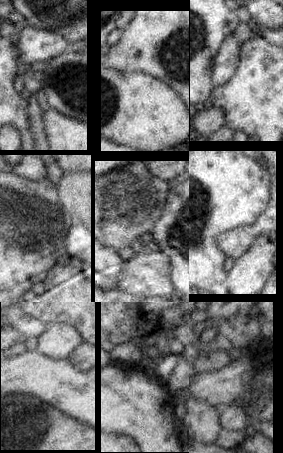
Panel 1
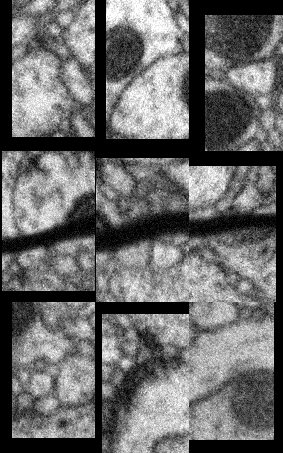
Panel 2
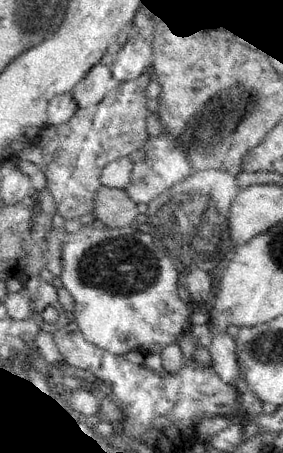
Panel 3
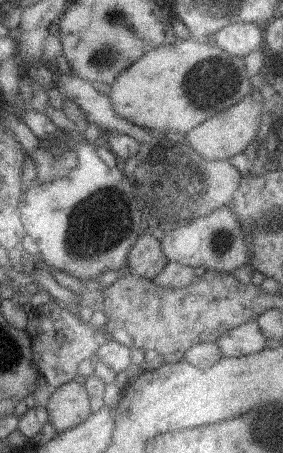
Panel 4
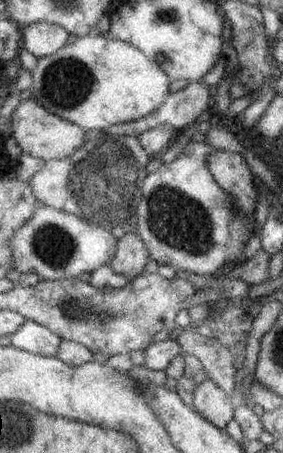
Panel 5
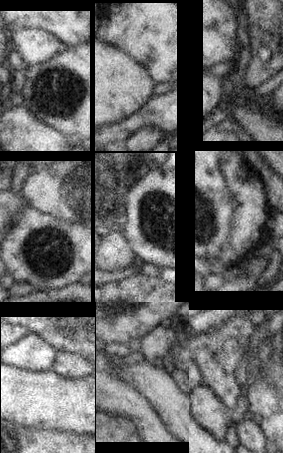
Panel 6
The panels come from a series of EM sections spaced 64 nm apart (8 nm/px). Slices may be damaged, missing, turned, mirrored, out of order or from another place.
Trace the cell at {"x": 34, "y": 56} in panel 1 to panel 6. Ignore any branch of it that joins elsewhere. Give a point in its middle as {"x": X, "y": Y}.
{"x": 38, "y": 45}

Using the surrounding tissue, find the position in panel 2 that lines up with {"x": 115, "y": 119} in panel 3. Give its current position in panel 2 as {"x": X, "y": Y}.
{"x": 201, "y": 300}

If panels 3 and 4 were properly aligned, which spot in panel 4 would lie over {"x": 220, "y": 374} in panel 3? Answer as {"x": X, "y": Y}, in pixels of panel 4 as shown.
{"x": 55, "y": 83}

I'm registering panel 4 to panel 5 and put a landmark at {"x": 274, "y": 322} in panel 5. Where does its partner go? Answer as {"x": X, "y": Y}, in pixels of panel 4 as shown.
{"x": 7, "y": 320}

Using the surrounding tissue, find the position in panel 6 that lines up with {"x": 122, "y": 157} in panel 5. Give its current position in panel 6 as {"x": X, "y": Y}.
{"x": 110, "y": 162}

